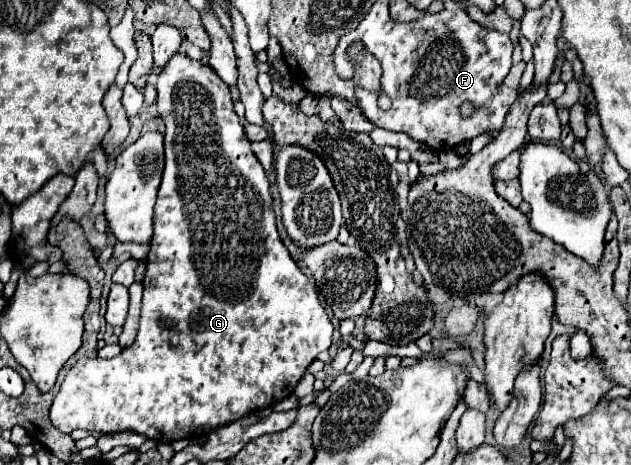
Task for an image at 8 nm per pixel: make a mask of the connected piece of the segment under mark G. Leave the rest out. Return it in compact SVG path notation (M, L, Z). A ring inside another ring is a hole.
M178 53L174 55L174 59L170 59L162 75L158 75L156 89L158 89L158 115L166 123L166 133L164 133L166 167L158 191L158 201L154 207L154 235L150 241L150 253L146 257L146 277L142 281L144 301L142 301L140 331L136 343L124 349L118 357L80 359L68 371L66 379L60 385L58 395L54 397L54 405L50 407L50 423L62 433L72 433L74 429L98 431L106 435L120 431L134 431L158 443L172 443L176 439L194 439L200 435L208 435L210 431L214 431L214 427L232 423L248 413L256 413L258 409L272 407L274 403L288 397L294 391L296 383L302 379L302 375L306 373L308 365L316 359L316 355L332 345L334 327L328 319L328 313L320 305L316 287L306 279L306 275L300 271L300 267L294 263L288 249L280 241L272 209L270 181L250 149L250 141L244 135L238 115L232 111L232 97L226 83L222 83L222 79L214 75L212 67L206 67L198 61L190 61L184 53ZM162 319L172 319L176 325L172 329L166 329Z

